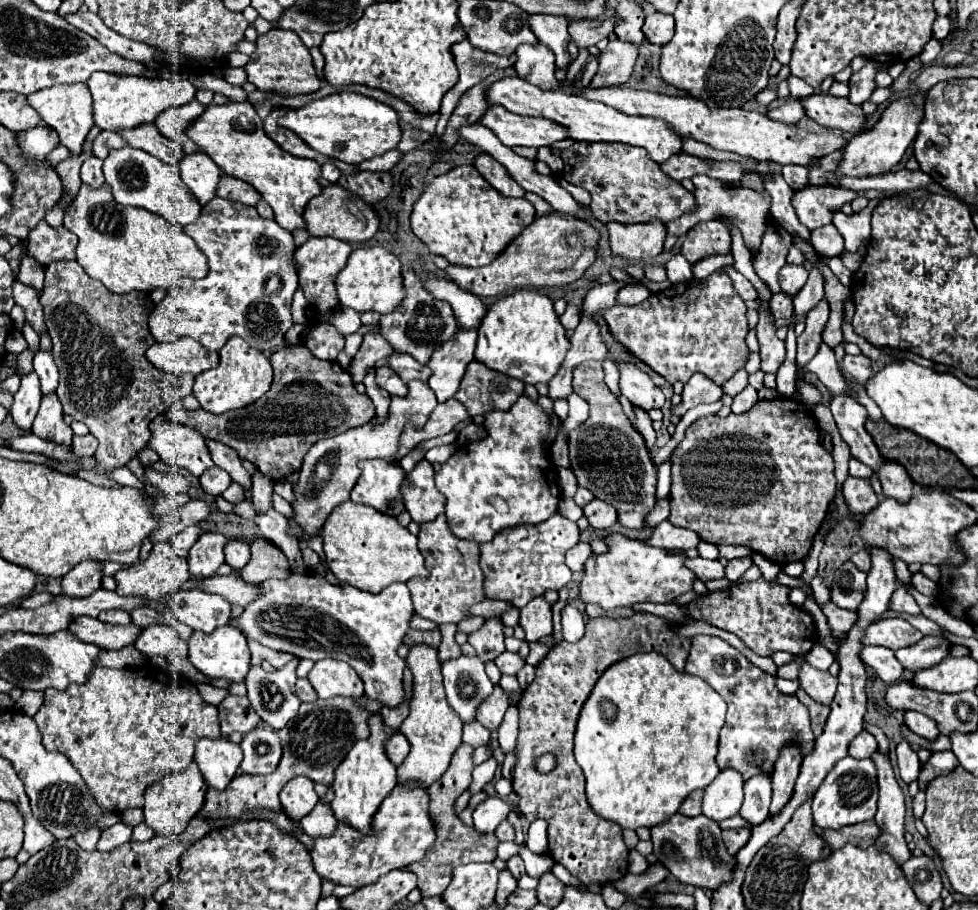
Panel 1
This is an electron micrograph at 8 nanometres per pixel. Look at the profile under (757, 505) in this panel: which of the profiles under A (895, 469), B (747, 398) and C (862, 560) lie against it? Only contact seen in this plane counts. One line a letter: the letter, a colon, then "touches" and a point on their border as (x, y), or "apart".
A: apart
B: touches (746, 410)
C: apart

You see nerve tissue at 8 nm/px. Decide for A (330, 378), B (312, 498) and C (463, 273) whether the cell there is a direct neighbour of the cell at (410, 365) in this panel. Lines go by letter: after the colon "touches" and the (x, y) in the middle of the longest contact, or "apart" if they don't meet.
A: apart
B: touches (417, 379)
C: apart

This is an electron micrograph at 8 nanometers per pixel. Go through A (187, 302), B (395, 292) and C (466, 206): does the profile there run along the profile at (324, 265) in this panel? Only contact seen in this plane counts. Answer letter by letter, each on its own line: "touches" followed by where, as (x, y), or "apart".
A: touches (295, 268)
B: touches (336, 277)
C: apart

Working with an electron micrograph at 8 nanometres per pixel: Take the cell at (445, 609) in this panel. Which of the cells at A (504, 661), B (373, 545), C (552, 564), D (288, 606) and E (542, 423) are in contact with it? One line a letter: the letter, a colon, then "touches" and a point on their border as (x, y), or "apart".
A: apart
B: touches (424, 562)
C: touches (482, 572)
D: touches (410, 596)
E: touches (456, 534)

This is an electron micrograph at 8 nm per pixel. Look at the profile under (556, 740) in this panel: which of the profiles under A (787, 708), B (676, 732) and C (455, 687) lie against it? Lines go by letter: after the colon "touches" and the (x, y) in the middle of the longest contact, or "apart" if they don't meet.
A: touches (688, 654)
B: touches (578, 715)
C: apart

